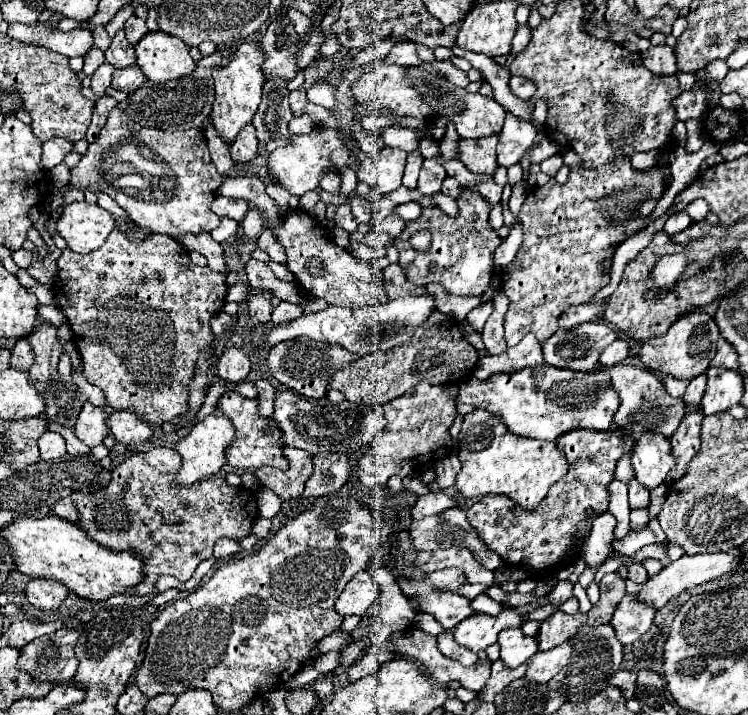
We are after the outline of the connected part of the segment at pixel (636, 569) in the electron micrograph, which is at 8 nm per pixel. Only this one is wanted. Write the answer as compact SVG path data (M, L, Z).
M631 564L629 566L629 580L633 580L633 582L637 582L637 584L643 584L643 582L647 582L647 570L643 568L643 564Z

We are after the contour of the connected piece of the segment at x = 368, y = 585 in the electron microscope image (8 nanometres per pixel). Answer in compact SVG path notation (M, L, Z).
M361 570L347 582L345 590L335 600L335 610L341 616L351 616L351 614L363 616L377 596L379 596L377 582L367 570Z

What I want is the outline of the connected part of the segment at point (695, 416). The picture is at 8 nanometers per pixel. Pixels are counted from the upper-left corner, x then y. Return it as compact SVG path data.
M703 412L685 414L677 432L669 438L671 440L671 452L673 452L673 458L675 458L675 466L671 468L667 482L679 480L681 474L685 474L685 468L691 462L691 458L699 452L701 420L703 420Z

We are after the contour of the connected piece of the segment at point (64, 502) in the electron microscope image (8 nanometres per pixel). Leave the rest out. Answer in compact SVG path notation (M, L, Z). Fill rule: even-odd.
M61 498L61 500L57 500L57 504L53 504L51 512L53 512L55 516L63 518L63 520L69 520L69 522L77 522L77 518L79 518L79 512L77 512L77 508L73 506L71 498Z

